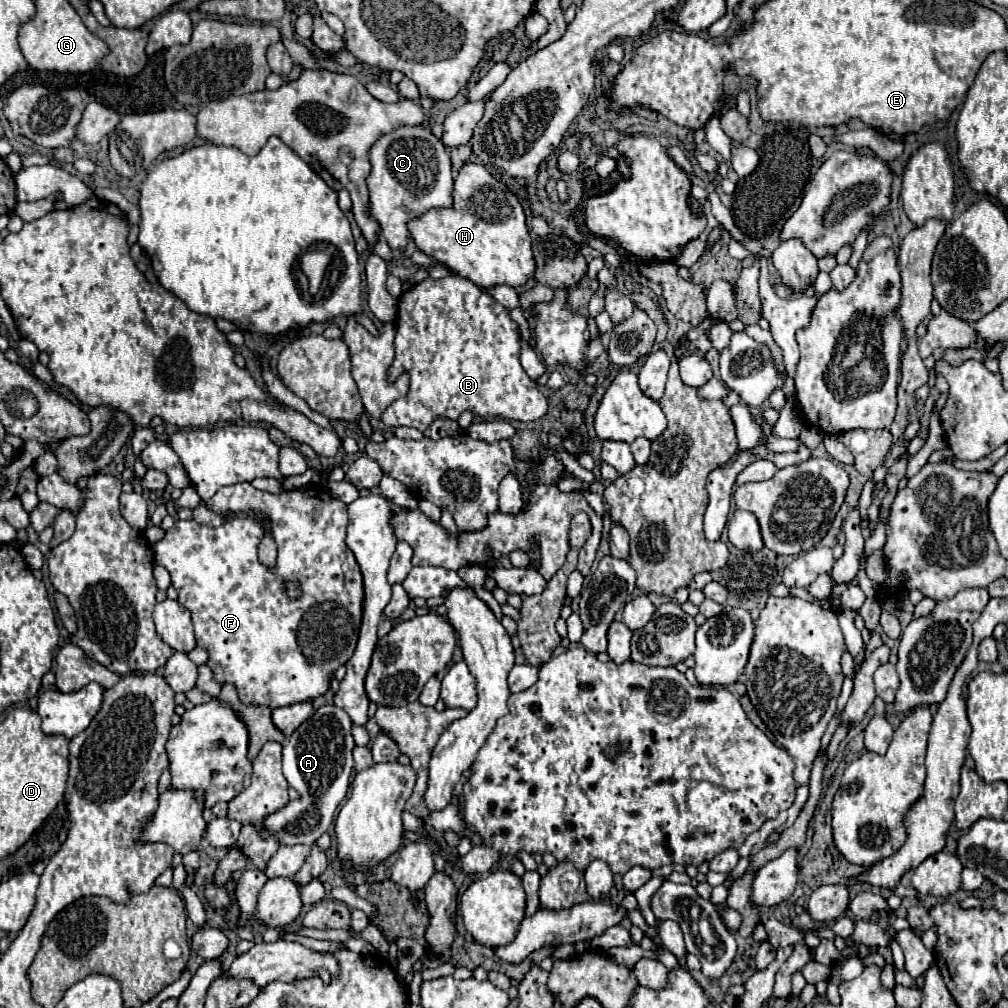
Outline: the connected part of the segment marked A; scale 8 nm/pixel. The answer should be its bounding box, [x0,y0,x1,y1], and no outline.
[263,705,353,845]

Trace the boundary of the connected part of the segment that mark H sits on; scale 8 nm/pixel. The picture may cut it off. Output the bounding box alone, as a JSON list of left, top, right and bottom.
[409,163,535,289]

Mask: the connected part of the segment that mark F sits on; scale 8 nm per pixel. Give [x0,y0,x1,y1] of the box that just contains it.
[153,483,363,709]

